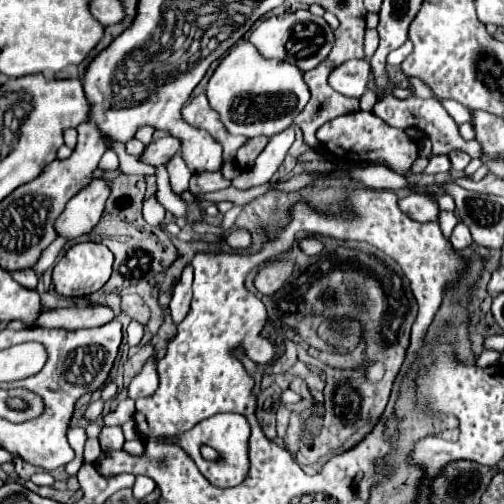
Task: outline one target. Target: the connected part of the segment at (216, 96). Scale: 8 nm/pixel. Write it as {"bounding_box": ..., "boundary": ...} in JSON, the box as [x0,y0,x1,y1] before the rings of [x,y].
{"bounding_box":[207,41,309,137],"boundary":[[[245,41],[233,45],[229,55],[219,63],[207,83],[207,97],[231,135],[273,137],[295,123],[295,117],[309,101],[309,89],[303,73],[295,65],[279,59],[263,59],[259,51]]]}

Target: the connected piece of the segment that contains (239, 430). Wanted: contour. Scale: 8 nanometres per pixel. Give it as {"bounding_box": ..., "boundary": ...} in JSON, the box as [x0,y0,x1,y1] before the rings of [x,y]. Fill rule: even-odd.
{"bounding_box":[163,413,249,487],"boundary":[[[219,413],[201,421],[197,427],[193,427],[191,431],[183,433],[183,435],[175,435],[175,437],[163,437],[163,443],[173,443],[177,447],[181,447],[199,467],[199,471],[215,485],[215,487],[233,487],[239,485],[249,471],[249,459],[247,459],[247,441],[249,441],[249,423],[243,415],[237,413]],[[201,443],[211,445],[219,457],[213,461],[207,461],[201,457],[199,447]]]}

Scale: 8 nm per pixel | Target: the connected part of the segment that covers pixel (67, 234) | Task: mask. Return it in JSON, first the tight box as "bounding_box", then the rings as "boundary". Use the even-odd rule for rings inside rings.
{"bounding_box":[55,179,109,239],"boundary":[[[93,179],[79,195],[75,195],[67,203],[65,211],[57,217],[55,231],[59,233],[59,237],[75,239],[79,235],[89,233],[103,213],[107,195],[109,189],[105,187],[105,181]]]}

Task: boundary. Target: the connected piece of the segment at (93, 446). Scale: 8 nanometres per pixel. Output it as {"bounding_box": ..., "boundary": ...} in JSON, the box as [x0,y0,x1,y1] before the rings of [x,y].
{"bounding_box":[84,438,102,463],"boundary":[[[89,438],[84,447],[84,463],[94,463],[102,455],[98,438]]]}

